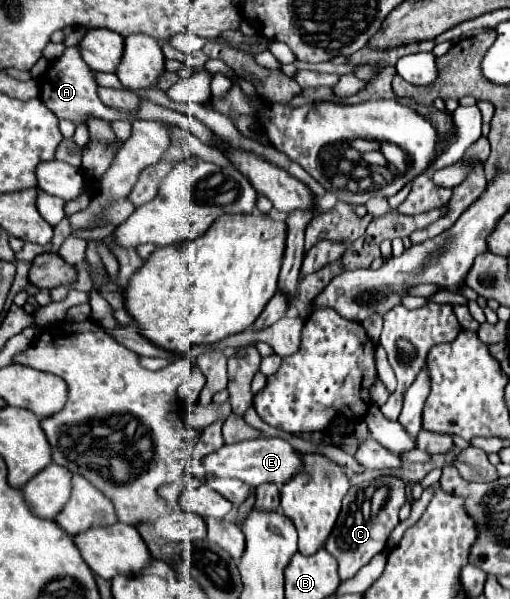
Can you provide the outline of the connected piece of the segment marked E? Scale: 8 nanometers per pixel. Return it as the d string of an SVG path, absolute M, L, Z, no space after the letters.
M259 437L249 441L239 441L231 445L223 445L221 449L205 455L201 459L205 471L217 479L229 477L229 479L241 479L247 485L261 485L261 483L277 483L283 485L293 477L293 473L301 471L301 459L297 457L297 451L291 447L289 441L281 437Z

